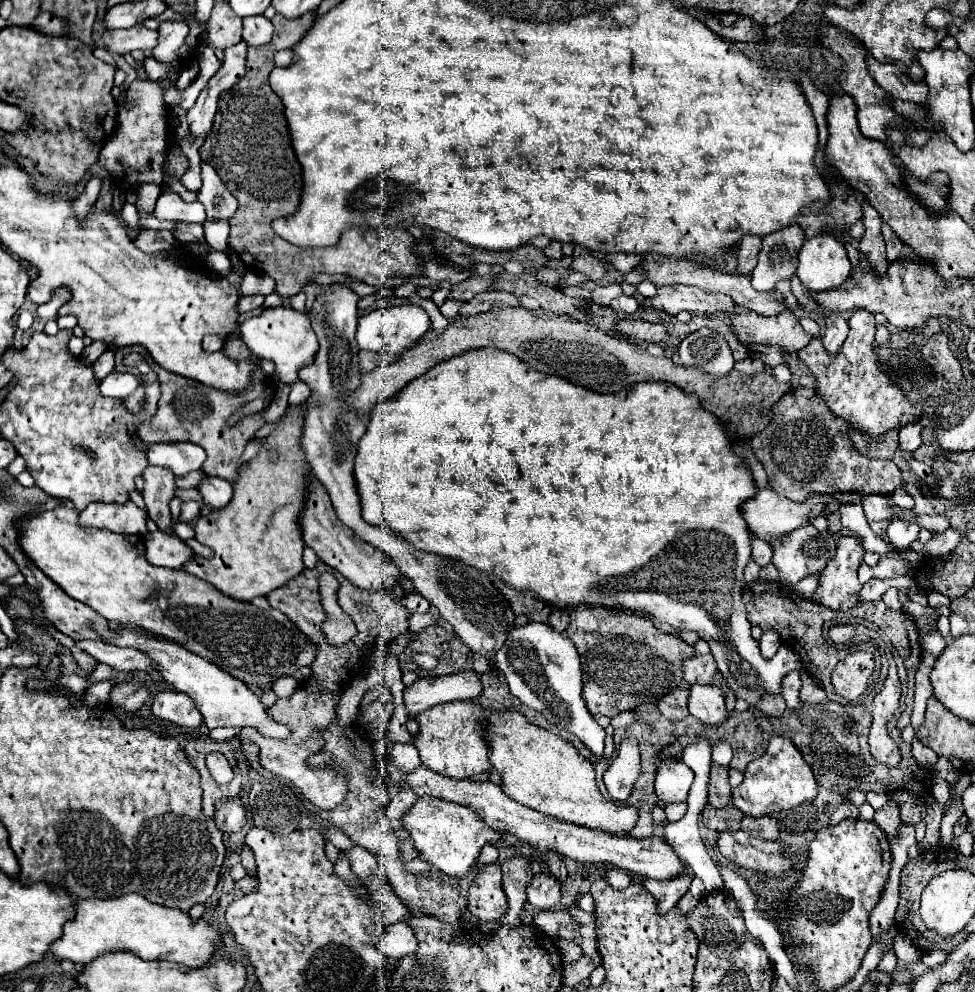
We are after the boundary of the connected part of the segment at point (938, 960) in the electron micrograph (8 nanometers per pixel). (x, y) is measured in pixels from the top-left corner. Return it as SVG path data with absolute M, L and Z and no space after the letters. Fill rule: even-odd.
M931 950L931 952L923 954L921 962L923 962L927 968L937 968L939 964L943 964L945 958L947 958L947 952L943 952L943 950Z

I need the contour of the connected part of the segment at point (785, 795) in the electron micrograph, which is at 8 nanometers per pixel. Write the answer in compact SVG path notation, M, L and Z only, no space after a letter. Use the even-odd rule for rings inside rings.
M773 736L767 752L761 758L749 762L745 770L745 780L731 792L731 804L745 816L761 818L779 810L795 808L801 802L813 800L815 796L817 796L817 780L811 768L805 764L801 752L793 746L791 740Z

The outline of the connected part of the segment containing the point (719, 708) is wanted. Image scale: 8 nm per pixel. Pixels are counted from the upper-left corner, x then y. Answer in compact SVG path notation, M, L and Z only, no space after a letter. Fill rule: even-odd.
M693 684L689 696L689 712L707 726L723 724L727 720L727 708L721 688L711 684L707 686Z

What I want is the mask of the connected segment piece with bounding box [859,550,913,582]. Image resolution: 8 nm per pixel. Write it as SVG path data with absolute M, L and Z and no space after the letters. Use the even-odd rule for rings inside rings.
M893 550L889 556L881 557L875 567L869 567L863 562L859 568L859 580L869 582L871 578L892 579L905 576L911 568L913 564L907 564L907 560L903 560L903 554L899 550Z

